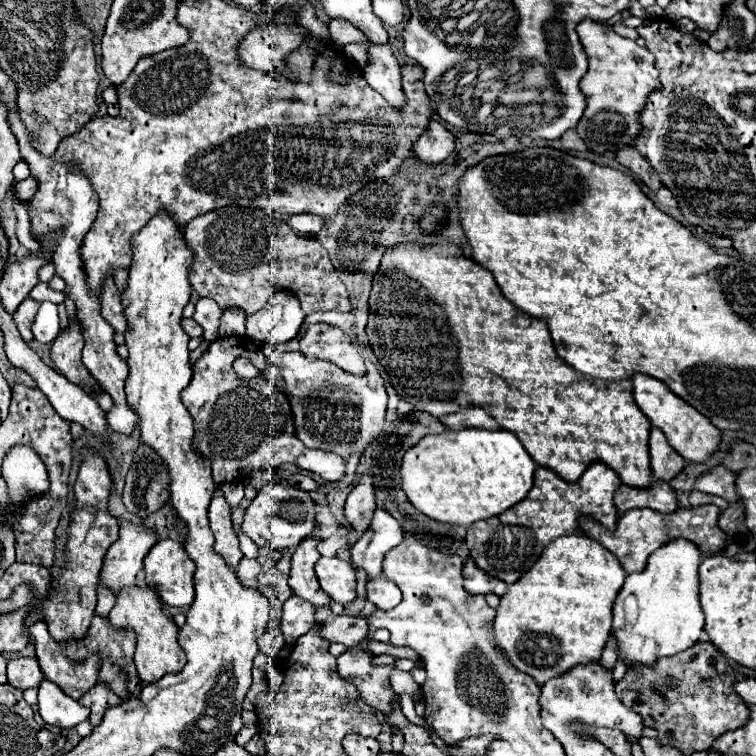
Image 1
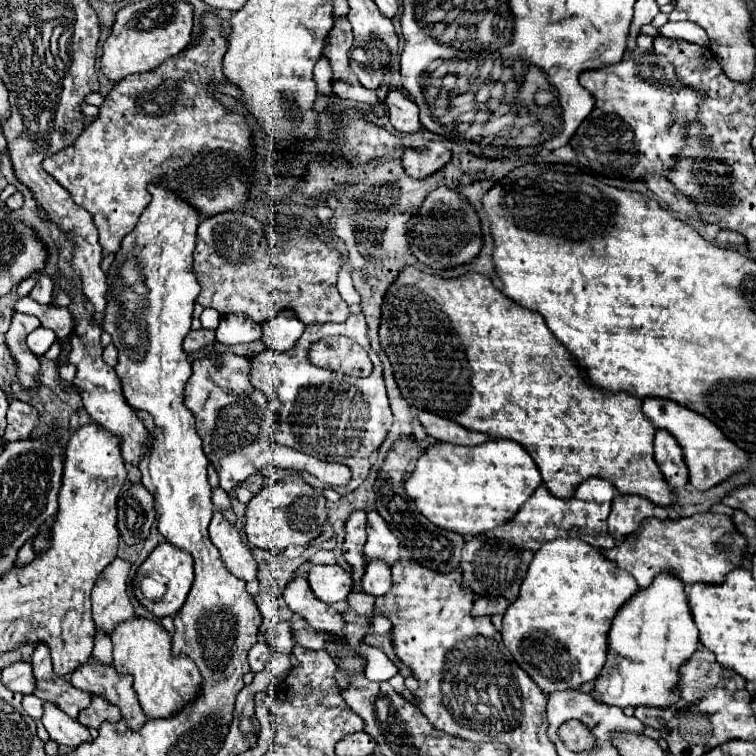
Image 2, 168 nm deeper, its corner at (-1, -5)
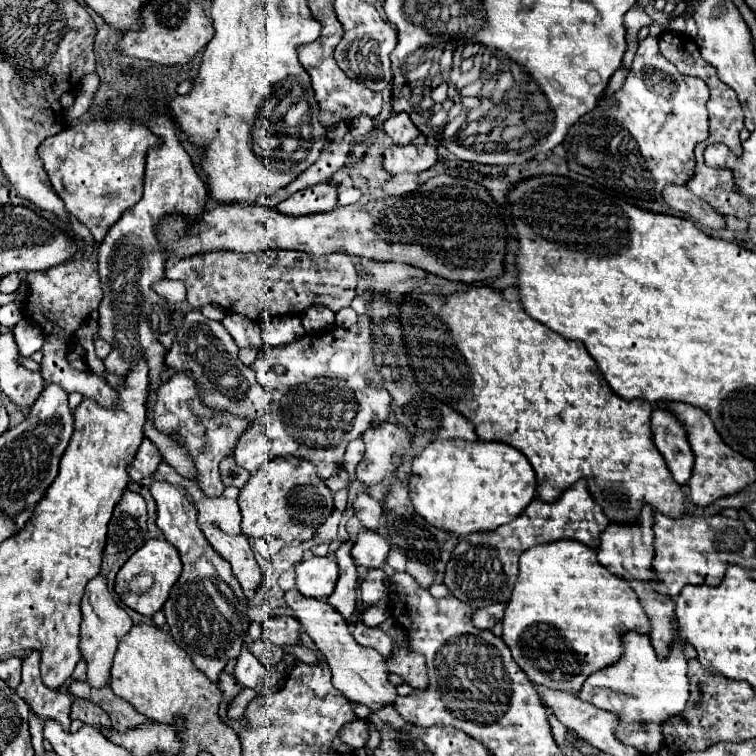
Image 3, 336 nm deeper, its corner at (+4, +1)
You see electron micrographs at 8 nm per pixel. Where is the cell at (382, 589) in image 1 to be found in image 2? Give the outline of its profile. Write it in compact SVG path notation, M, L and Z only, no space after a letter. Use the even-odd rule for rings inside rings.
M369 560L363 576L363 592L371 596L385 596L391 588L391 566L383 560Z

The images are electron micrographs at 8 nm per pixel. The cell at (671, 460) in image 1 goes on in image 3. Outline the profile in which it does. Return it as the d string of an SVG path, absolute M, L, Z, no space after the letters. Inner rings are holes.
M654 410L652 414L652 438L662 454L662 458L668 464L668 470L672 472L674 480L678 484L686 484L692 472L694 454L688 446L686 432L682 424L666 410Z

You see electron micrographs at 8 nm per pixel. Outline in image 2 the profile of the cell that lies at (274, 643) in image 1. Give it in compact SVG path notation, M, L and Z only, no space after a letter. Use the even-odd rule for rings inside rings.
M259 640L251 650L249 650L249 656L247 656L247 660L249 660L249 666L251 666L251 672L261 672L263 668L265 668L265 662L269 660L269 654L271 654L271 650L269 650L269 646L267 646L267 642L265 640Z

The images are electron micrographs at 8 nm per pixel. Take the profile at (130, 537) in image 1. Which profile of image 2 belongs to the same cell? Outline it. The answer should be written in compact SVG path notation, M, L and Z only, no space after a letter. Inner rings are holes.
M113 560L97 578L91 590L95 628L111 634L117 624L133 618L133 606L127 594L129 562Z

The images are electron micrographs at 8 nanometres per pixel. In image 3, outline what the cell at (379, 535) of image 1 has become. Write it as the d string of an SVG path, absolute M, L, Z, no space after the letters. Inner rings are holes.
M360 494L354 500L354 514L358 516L358 520L362 522L362 526L366 530L376 532L380 528L380 522L382 522L382 506L380 506L378 500L370 498L368 494Z

